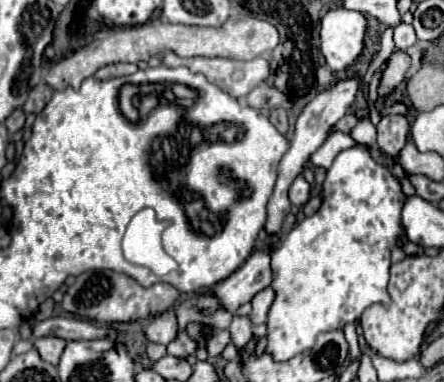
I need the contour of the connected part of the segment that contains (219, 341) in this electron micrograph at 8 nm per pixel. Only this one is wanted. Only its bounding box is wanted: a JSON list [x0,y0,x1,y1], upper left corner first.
[207,329,231,357]

